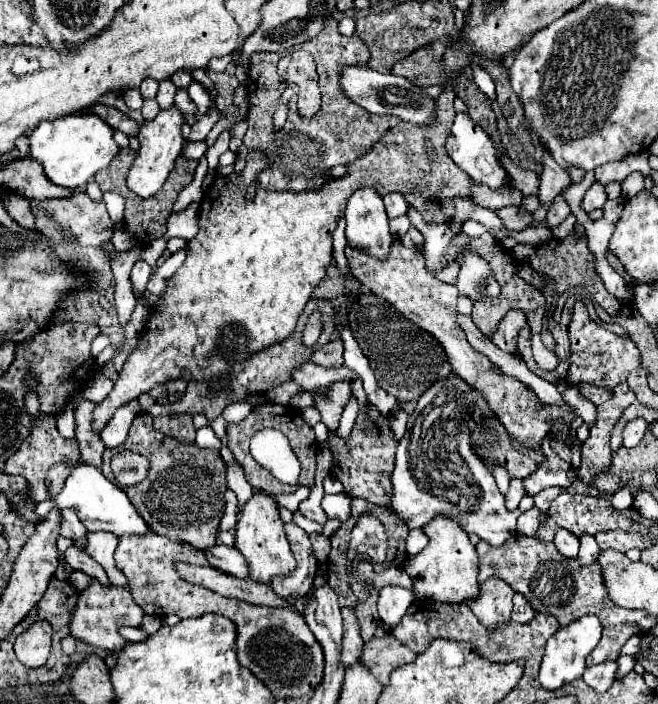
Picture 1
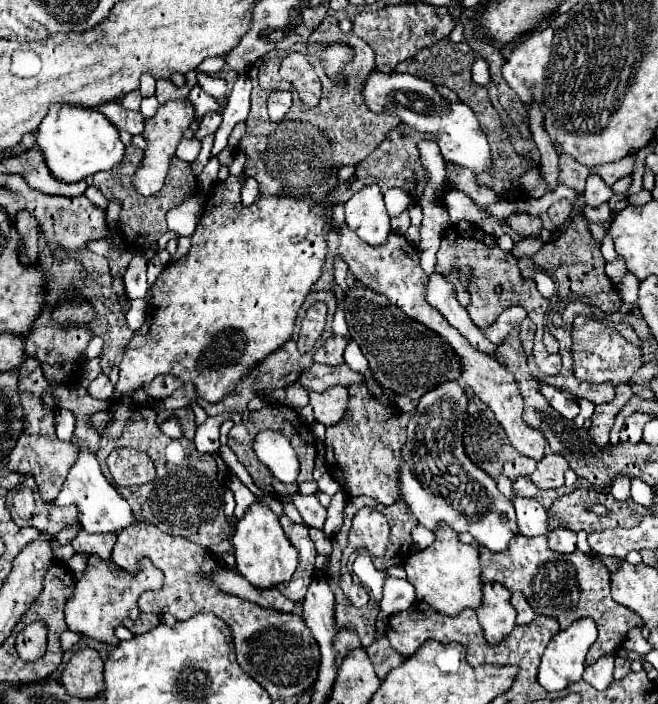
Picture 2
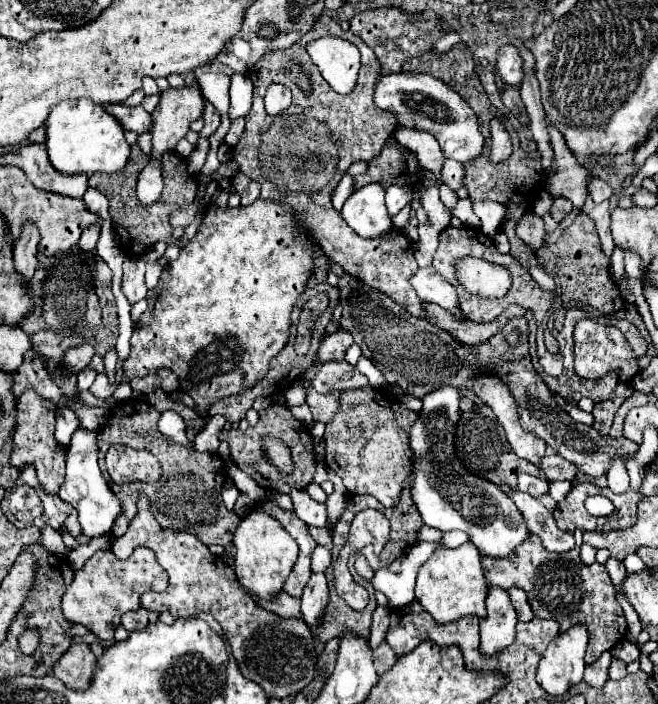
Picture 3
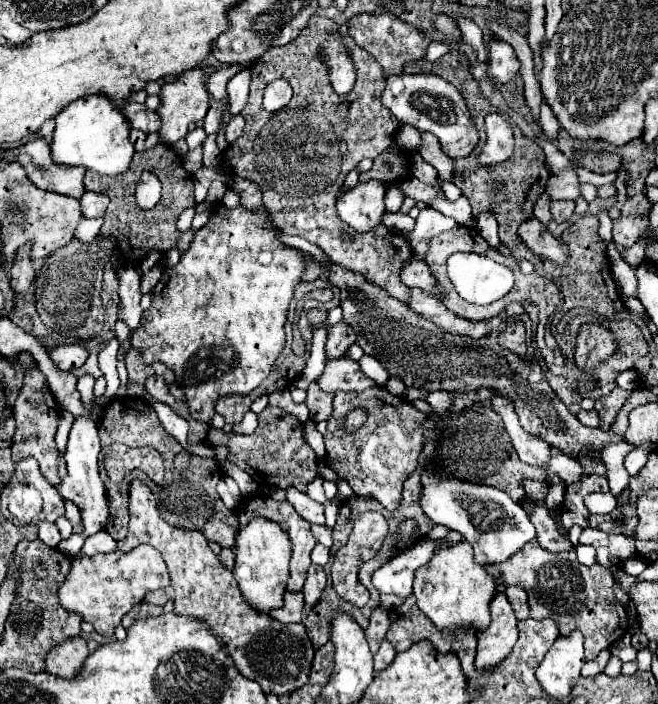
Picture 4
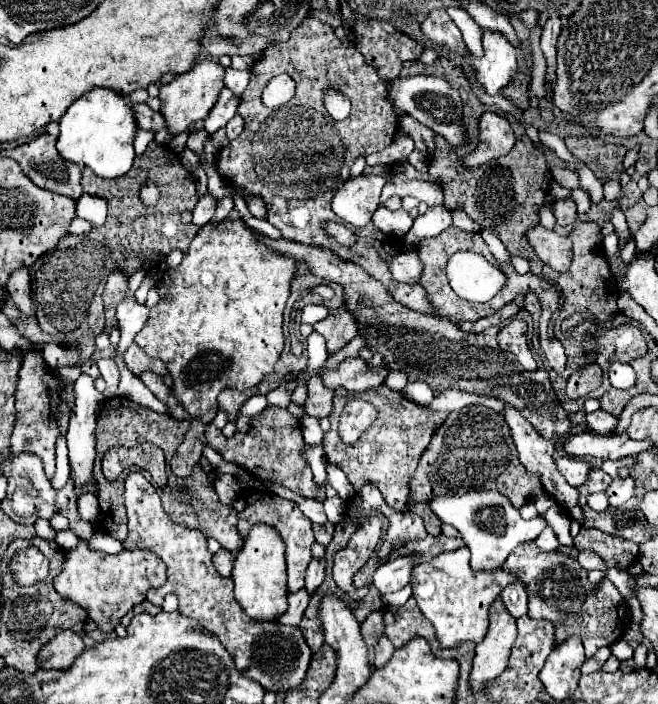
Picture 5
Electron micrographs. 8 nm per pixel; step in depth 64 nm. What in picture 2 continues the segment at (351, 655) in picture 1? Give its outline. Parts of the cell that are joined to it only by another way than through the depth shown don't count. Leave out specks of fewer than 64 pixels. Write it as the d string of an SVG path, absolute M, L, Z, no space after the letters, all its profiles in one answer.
M352 628L340 630L338 636L336 636L336 640L334 640L334 648L336 648L338 656L340 656L340 662L350 654L350 650L356 650L360 646L362 646L360 644L360 638L358 638L356 630L352 630Z

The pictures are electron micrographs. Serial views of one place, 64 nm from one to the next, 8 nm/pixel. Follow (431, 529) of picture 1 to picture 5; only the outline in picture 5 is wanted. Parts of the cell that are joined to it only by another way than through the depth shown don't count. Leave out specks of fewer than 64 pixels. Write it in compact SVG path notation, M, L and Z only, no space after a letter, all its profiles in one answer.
M462 546L460 550L434 556L426 566L414 568L410 586L420 612L434 624L440 644L444 648L452 648L464 642L478 644L484 638L488 630L488 610L510 582L514 582L514 578L504 570L474 572L470 568L470 550Z

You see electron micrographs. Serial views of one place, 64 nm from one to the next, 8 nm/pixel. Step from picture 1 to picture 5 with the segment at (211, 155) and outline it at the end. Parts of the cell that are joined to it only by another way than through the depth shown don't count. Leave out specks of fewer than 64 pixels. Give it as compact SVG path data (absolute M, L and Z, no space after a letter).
M226 68L224 84L226 84L226 88L230 88L234 92L236 98L242 96L242 92L248 86L248 80L250 80L250 72L240 72L240 70L234 70L234 68Z

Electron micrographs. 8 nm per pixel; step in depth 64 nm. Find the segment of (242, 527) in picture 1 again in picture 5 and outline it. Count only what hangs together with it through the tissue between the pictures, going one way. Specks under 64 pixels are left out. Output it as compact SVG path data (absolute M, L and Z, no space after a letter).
M258 522L250 528L250 532L242 538L242 548L238 550L234 568L232 568L232 578L234 578L234 594L244 606L244 612L250 614L252 618L258 620L276 620L278 614L286 610L286 546L278 530L272 526Z

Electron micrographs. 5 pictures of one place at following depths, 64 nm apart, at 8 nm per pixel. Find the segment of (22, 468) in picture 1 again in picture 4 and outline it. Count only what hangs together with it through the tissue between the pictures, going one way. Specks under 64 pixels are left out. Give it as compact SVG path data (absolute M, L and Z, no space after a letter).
M30 368L24 378L24 386L20 390L18 400L14 402L14 420L16 420L16 432L12 438L12 460L20 462L28 456L36 458L40 464L40 474L52 484L60 484L60 474L58 474L58 448L54 444L54 434L58 426L58 402L48 390L46 378L40 374L38 368Z

